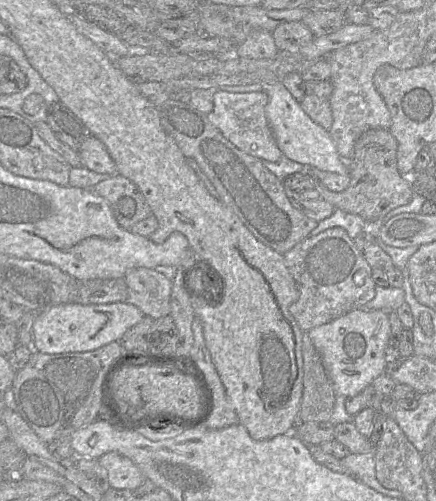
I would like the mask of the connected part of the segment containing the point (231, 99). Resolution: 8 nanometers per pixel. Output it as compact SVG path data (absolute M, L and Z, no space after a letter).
M222 90L213 91L213 110L206 114L209 121L218 128L222 134L241 151L261 160L277 162L283 156L275 140L272 129L266 117L265 107L268 95L265 90L259 92L235 93Z

